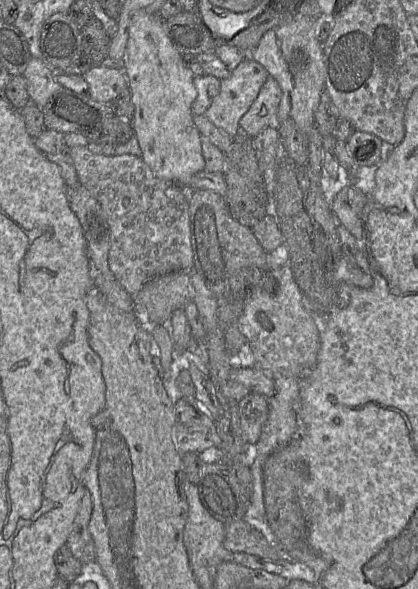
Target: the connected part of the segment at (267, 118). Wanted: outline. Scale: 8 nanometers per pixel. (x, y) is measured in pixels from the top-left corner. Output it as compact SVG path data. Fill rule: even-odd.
M269 75L257 98L240 119L240 128L249 137L255 138L264 128L274 125L277 122L281 96L282 92L278 82Z

